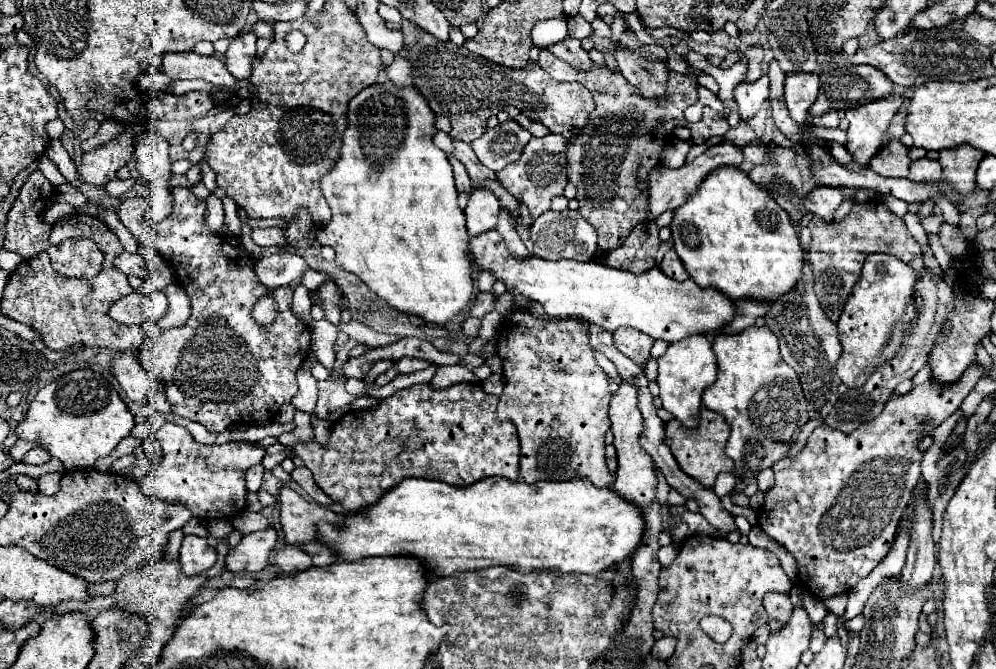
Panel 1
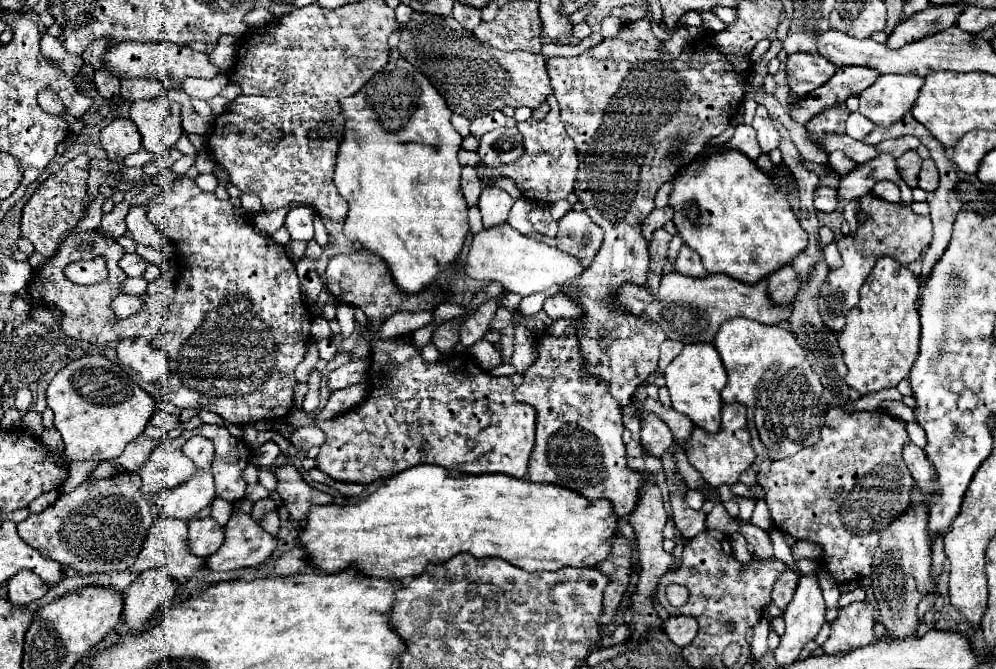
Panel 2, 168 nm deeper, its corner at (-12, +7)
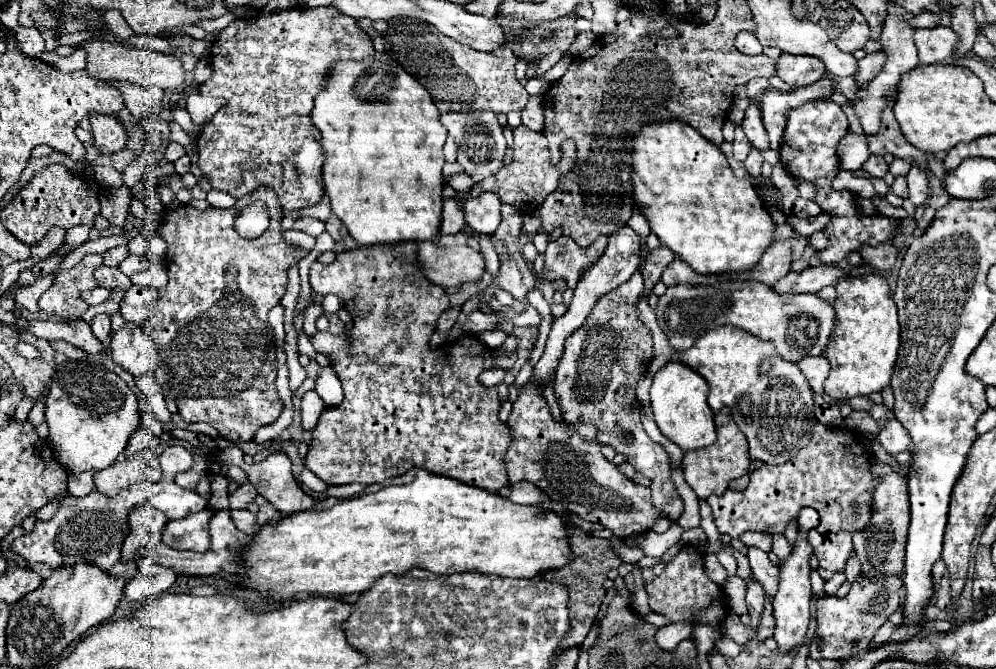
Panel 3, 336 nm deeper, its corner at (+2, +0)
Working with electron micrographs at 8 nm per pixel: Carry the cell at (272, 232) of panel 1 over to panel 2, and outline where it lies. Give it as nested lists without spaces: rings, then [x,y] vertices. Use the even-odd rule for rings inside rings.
[[[298,205],[298,207],[290,209],[290,213],[284,221],[284,227],[288,229],[292,239],[306,239],[308,241],[314,237],[314,217],[316,217],[316,211],[312,207]]]

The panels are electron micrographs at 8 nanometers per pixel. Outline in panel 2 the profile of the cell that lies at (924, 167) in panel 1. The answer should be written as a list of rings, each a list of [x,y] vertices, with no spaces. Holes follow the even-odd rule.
[[[930,159],[922,161],[922,171],[920,171],[918,187],[928,191],[928,193],[936,191],[936,187],[938,187],[938,169],[936,169],[936,165]]]

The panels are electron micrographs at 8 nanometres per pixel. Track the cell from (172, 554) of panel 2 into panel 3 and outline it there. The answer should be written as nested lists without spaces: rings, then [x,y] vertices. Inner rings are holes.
[[[142,504],[142,508],[134,508],[134,512],[130,512],[128,524],[130,524],[130,534],[122,546],[122,562],[126,564],[140,558],[138,556],[140,548],[162,544],[162,532],[168,520],[156,508]]]

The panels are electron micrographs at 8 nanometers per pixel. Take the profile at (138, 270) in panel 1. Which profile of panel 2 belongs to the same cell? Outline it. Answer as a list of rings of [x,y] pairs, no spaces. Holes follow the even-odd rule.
[[[136,253],[124,255],[118,265],[120,265],[120,269],[122,269],[128,277],[142,277],[142,273],[144,273],[144,269],[146,269],[146,261],[144,261],[140,255],[136,255]]]

